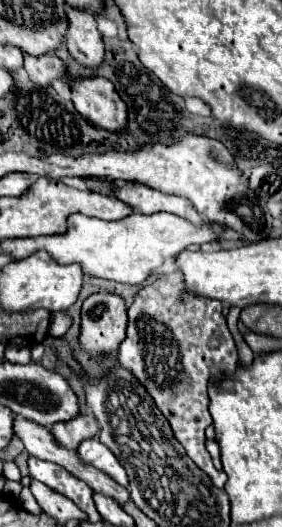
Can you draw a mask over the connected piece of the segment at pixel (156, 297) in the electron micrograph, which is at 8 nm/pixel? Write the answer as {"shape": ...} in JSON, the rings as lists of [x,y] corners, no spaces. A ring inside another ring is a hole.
{"shape":[[[181,272],[165,274],[143,286],[129,306],[129,326],[119,348],[119,362],[127,370],[133,370],[135,378],[149,390],[187,456],[217,488],[223,488],[227,476],[215,470],[205,450],[205,428],[211,424],[207,410],[209,378],[235,372],[239,362],[235,340],[221,314],[221,302],[187,294]]]}

